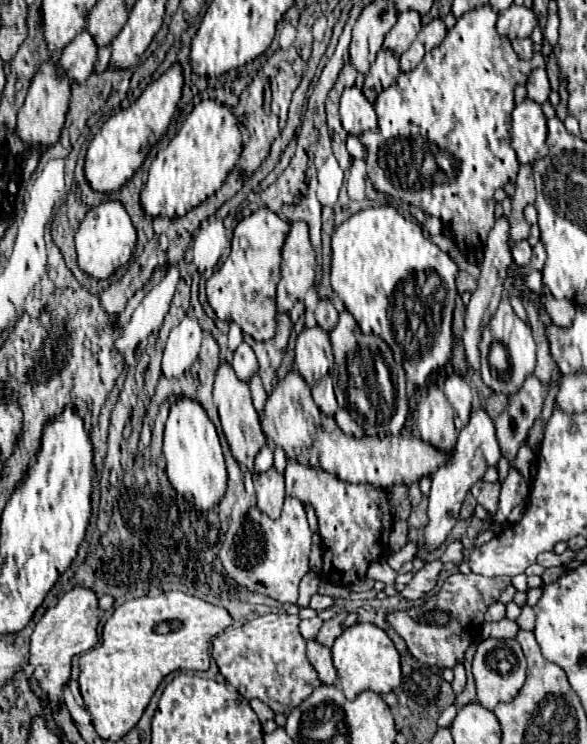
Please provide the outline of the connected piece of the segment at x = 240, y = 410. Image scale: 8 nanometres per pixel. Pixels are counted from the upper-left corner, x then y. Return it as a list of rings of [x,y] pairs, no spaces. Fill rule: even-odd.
[[[223,363],[215,375],[215,387],[213,387],[213,401],[219,409],[219,417],[221,417],[221,427],[225,433],[225,439],[229,443],[231,455],[233,459],[241,465],[241,469],[249,469],[253,471],[253,461],[255,455],[267,445],[265,433],[261,429],[259,423],[259,415],[251,403],[251,391],[249,385],[241,379],[237,379],[233,367],[229,367],[229,363]]]

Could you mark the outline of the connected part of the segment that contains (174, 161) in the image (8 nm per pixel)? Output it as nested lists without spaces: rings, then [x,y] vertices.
[[[213,99],[195,105],[183,127],[177,131],[171,143],[157,153],[149,169],[149,179],[141,191],[141,205],[145,213],[151,217],[167,215],[177,219],[219,191],[241,155],[243,139],[239,121],[241,119],[235,115],[233,107]]]

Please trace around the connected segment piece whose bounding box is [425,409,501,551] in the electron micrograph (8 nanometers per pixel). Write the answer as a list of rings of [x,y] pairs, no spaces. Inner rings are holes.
[[[477,409],[471,415],[471,421],[467,423],[467,427],[459,433],[459,439],[457,439],[457,445],[451,457],[433,475],[433,485],[429,493],[429,525],[425,527],[425,549],[427,551],[437,549],[445,541],[445,537],[449,535],[449,531],[459,519],[459,509],[461,509],[465,495],[469,493],[473,483],[483,477],[489,465],[497,465],[499,457],[501,457],[501,451],[495,439],[493,419],[487,415],[487,411]]]

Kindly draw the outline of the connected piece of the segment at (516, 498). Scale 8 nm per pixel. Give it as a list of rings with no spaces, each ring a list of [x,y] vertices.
[[[511,469],[509,475],[503,481],[503,489],[501,489],[501,501],[499,501],[499,509],[495,513],[495,521],[497,523],[505,523],[511,509],[515,505],[519,505],[525,497],[529,495],[529,485],[523,479],[523,475],[517,469]]]

